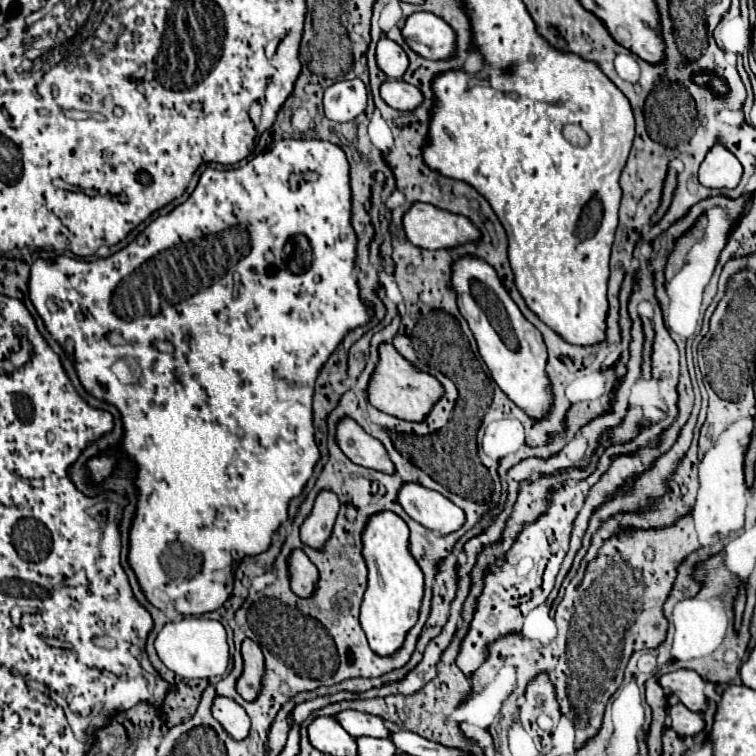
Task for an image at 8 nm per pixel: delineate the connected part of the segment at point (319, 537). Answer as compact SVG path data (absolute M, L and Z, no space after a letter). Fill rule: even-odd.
M321 491L315 499L315 507L313 507L311 515L301 525L301 541L305 545L309 545L311 549L321 551L333 531L333 523L337 519L339 507L341 507L341 503L335 493Z

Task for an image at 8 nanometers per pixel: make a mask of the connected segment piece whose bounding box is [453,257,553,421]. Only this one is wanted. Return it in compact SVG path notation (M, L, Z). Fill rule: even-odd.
M463 257L453 263L453 289L457 291L459 311L467 319L477 339L479 353L489 367L493 381L531 419L545 419L553 407L553 389L545 371L547 347L539 329L521 315L519 307L513 303L507 289L501 285L495 269L481 259ZM505 323L509 327L505 327ZM505 329L511 329L511 339L517 343L517 349L507 345Z

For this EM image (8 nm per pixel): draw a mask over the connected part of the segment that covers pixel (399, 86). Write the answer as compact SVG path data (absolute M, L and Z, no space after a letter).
M391 79L381 85L381 97L387 105L399 111L413 111L423 103L423 93L419 87L403 81L403 79Z

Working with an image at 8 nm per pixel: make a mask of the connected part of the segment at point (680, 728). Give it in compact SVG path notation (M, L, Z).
M685 705L671 707L671 729L681 737L693 737L705 729L705 719L701 713L689 711Z

